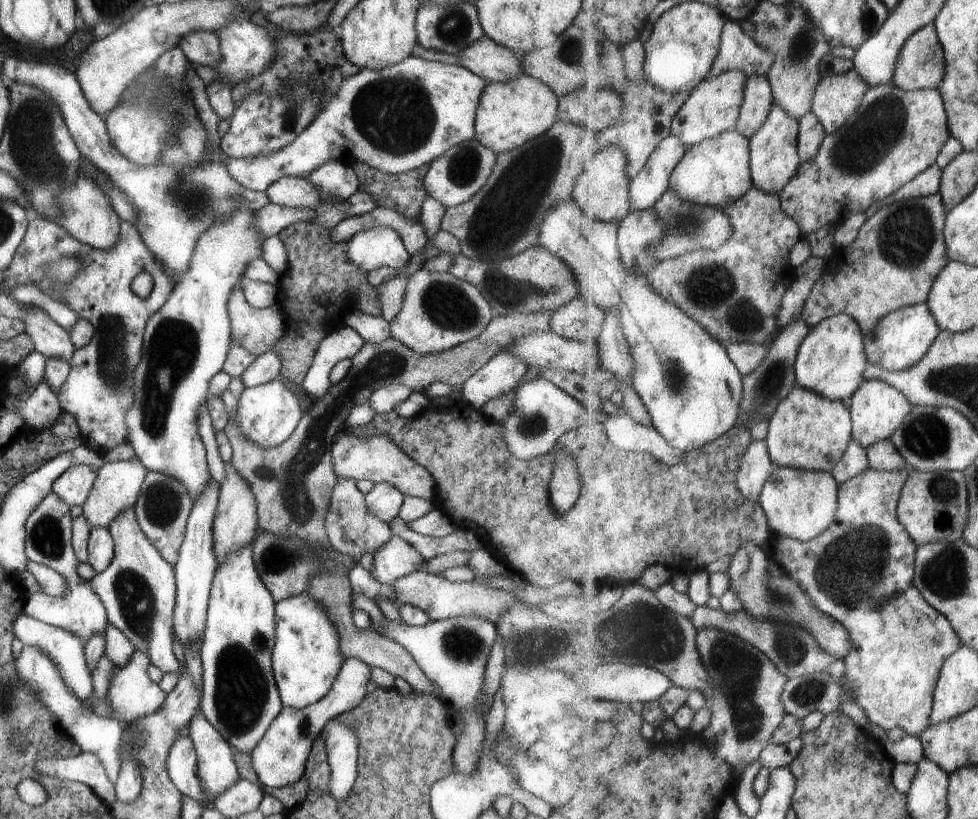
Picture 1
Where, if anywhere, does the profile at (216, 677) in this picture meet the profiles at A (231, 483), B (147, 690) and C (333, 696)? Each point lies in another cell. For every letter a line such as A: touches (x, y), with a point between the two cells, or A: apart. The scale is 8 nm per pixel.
A: touches (230, 552)
B: apart
C: touches (265, 730)

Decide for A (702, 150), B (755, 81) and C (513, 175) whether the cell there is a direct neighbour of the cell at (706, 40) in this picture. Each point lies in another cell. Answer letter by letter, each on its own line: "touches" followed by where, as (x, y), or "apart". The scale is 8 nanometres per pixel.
A: apart
B: apart
C: apart

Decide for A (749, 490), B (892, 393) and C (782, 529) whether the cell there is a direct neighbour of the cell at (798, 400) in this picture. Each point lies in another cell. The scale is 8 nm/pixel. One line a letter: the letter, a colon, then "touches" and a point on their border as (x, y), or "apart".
A: touches (769, 453)
B: touches (851, 420)
C: touches (804, 469)

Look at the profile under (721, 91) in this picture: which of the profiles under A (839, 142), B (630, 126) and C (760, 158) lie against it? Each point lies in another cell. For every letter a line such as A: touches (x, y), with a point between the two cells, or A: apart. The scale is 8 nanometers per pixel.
A: apart
B: touches (678, 111)
C: apart

